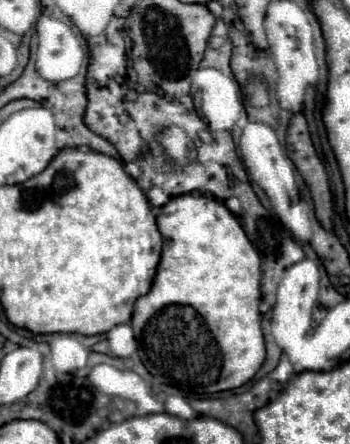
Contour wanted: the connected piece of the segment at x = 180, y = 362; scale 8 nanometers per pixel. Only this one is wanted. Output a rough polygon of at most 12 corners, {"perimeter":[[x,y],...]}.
{"perimeter":[[204,194],[170,198],[130,322],[184,394],[266,356],[258,252]]}

